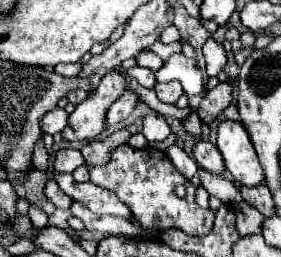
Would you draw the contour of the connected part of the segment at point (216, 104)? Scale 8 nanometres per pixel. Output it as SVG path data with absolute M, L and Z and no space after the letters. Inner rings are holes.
M219 83L215 89L205 91L203 101L197 107L199 119L203 123L215 121L221 115L221 111L231 103L231 93L233 93L233 85L231 83Z

